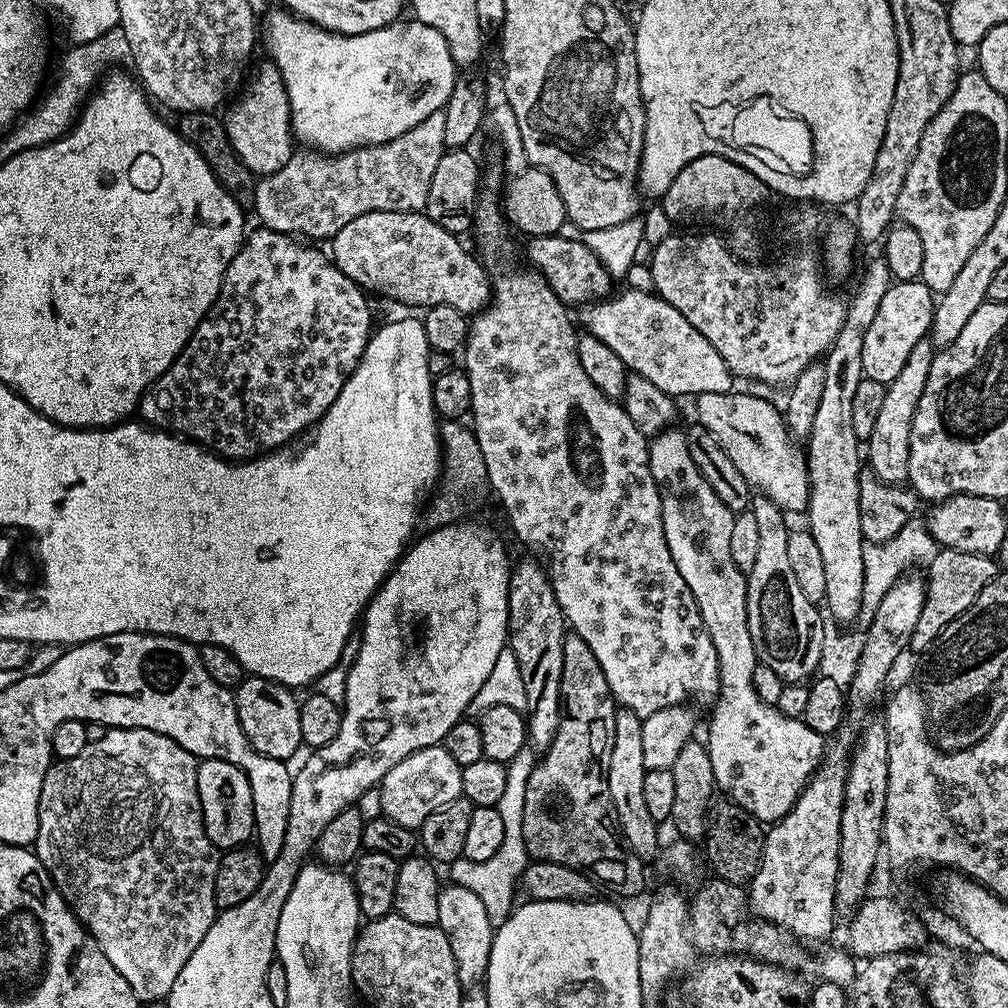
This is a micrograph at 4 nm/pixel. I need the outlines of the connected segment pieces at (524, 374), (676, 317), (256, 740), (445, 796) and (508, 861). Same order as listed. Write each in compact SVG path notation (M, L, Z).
M512 268L492 280L491 301L483 312L471 317L468 340L462 349L462 371L470 378L470 427L475 432L476 441L484 455L488 487L495 497L497 494L500 498L500 504L508 515L508 524L512 527L513 534L528 548L540 548L544 544L544 552L548 555L548 580L552 583L554 598L558 598L558 606L564 612L567 627L575 635L582 637L590 646L594 658L598 658L598 666L602 666L602 674L610 686L612 695L618 698L619 707L628 708L643 718L654 714L660 708L669 708L687 701L687 696L705 706L711 705L720 692L718 654L710 642L710 634L704 628L700 611L694 602L694 594L690 594L690 586L686 586L682 574L678 574L678 566L674 566L670 546L666 546L660 491L648 465L649 437L641 434L638 426L630 422L628 412L623 406L613 397L602 394L602 390L598 390L598 386L594 386L594 382L586 378L586 370L582 370L578 362L578 332L572 329L572 320L568 317L569 305L560 300L540 272L529 271L524 268Z
M628 288L618 296L586 304L579 311L580 320L589 335L614 350L631 373L646 378L673 398L733 391L734 374L727 357L720 354L721 349L710 343L677 305L656 295Z
M245 675L244 681L234 689L238 722L251 742L252 748L266 758L285 762L302 748L302 725L298 723L300 700L297 693L285 684L267 680L261 676Z
M442 746L423 748L398 762L378 785L382 813L398 826L419 830L422 822L434 814L446 802L454 802L462 796L462 768Z
M523 750L518 753L516 757L512 759L512 761L507 765L508 773L506 774L506 790L502 793L502 798L499 802L499 810L502 814L502 823L506 826L506 838L502 838L502 846L498 846L498 854L494 854L494 858L486 858L486 862L470 862L469 860L465 860L463 858L454 861L454 863L450 866L450 872L452 872L452 876L450 876L451 883L457 884L458 886L466 886L466 890L474 890L474 894L478 894L478 898L482 901L482 906L486 906L486 914L490 918L490 924L492 927L497 928L505 923L509 916L512 915L514 911L514 903L512 904L512 899L516 896L516 888L518 892L518 885L521 883L524 867L530 863L530 857L528 855L528 851L526 850L526 846L524 845L524 839L522 838L522 806L526 802L526 782L530 778L530 774L532 773L534 767L534 756L531 751Z

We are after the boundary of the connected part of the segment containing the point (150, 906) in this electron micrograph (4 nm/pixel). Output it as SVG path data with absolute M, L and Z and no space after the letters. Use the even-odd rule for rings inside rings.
M110 728L105 731L104 736L89 739L88 745L83 748L82 754L76 755L75 758L69 760L56 760L52 767L49 768L46 778L43 779L42 794L39 795L39 814L38 814L38 834L34 851L36 857L42 862L42 866L52 876L52 880L56 884L56 889L62 894L62 898L68 903L68 909L76 916L76 919L83 924L91 936L96 940L96 945L102 950L102 954L106 954L106 958L110 958L110 966L114 966L114 970L118 970L118 974L122 974L122 978L126 978L126 982L130 982L130 990L134 990L134 994L141 1002L148 1000L163 1001L170 994L170 990L174 986L174 981L178 979L178 974L182 974L182 966L186 966L186 962L190 958L190 954L194 954L194 950L198 950L198 942L202 942L202 938L206 938L206 930L210 930L210 926L216 921L218 909L216 907L216 871L220 865L218 859L218 849L216 845L210 842L210 838L204 829L204 815L202 814L202 802L198 798L198 778L196 777L197 757L191 756L185 748L178 746L178 742L174 742L166 735L158 734L154 730L142 730L141 728Z

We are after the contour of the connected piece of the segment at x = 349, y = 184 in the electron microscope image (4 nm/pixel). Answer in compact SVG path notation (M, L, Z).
M443 110L422 118L406 134L385 144L369 144L366 148L352 148L349 152L325 154L319 150L296 150L277 173L257 179L251 207L256 208L259 223L275 232L287 232L313 241L331 241L332 237L354 218L371 212L423 212L426 194L430 194L430 181L438 167L438 158L446 151L444 137L446 114Z

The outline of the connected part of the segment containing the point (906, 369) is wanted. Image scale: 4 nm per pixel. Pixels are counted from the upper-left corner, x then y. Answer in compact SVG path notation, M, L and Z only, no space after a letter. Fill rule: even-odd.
M931 339L920 340L918 346L914 346L910 358L906 358L906 366L902 366L902 374L898 374L896 381L888 385L886 399L882 401L882 411L878 414L878 422L874 425L874 434L870 434L866 442L867 467L887 484L903 485L908 479L910 426L914 422L914 410L918 410L922 390L926 390L926 378L930 378L933 355Z

